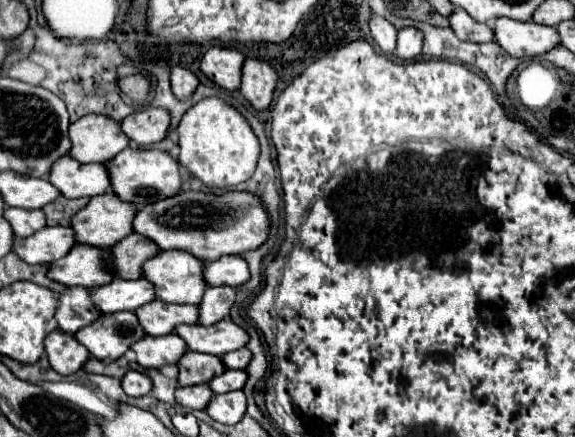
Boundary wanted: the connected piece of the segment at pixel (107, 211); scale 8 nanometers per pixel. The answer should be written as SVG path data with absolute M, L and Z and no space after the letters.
M101 194L93 196L85 208L81 208L71 218L71 230L75 232L77 244L91 244L95 248L111 248L127 234L133 232L131 220L135 218L135 208L127 202L121 202L115 194Z

